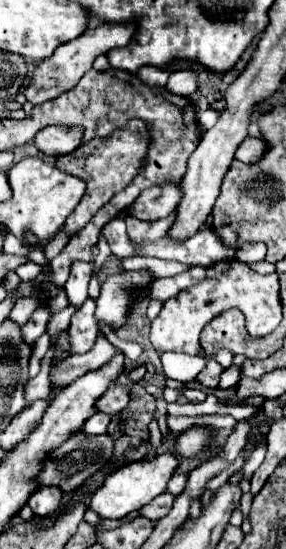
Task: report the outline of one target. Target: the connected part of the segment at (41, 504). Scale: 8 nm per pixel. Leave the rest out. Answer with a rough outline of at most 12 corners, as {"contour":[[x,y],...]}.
{"contour":[[43,486],[33,492],[29,506],[37,516],[57,508],[59,486]]}

